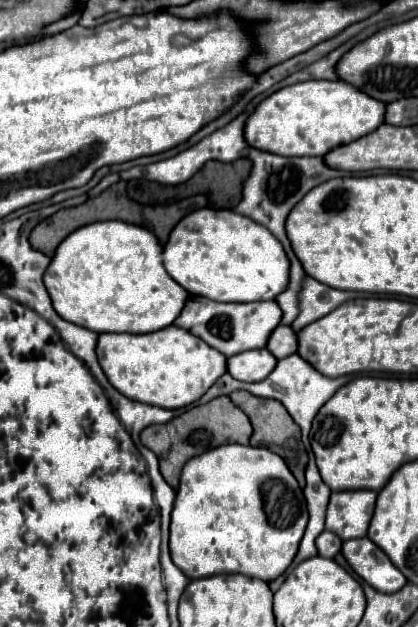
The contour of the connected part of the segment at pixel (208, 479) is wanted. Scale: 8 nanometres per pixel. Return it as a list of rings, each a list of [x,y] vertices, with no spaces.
[[[225,444],[191,458],[183,466],[175,508],[171,512],[171,560],[181,572],[187,574],[187,578],[245,574],[271,582],[291,566],[307,522],[309,512],[305,496],[279,454],[269,448]]]

